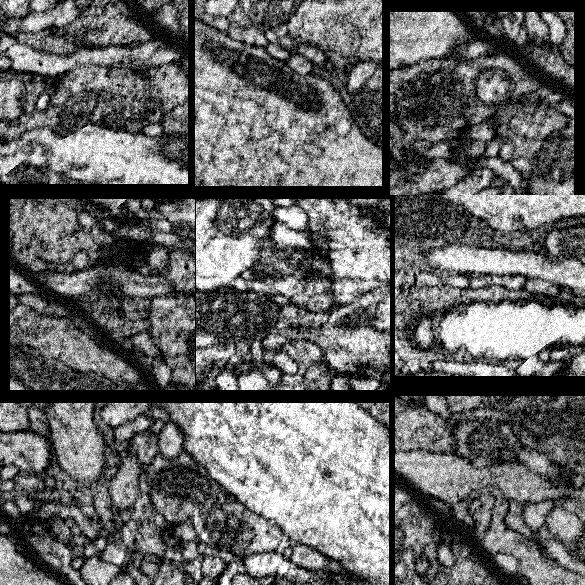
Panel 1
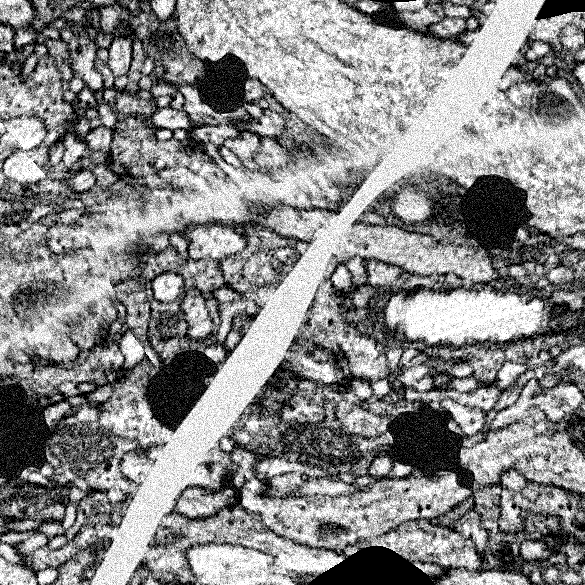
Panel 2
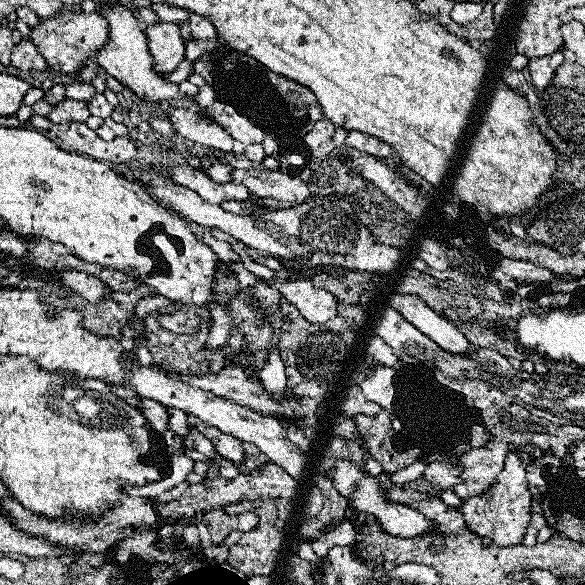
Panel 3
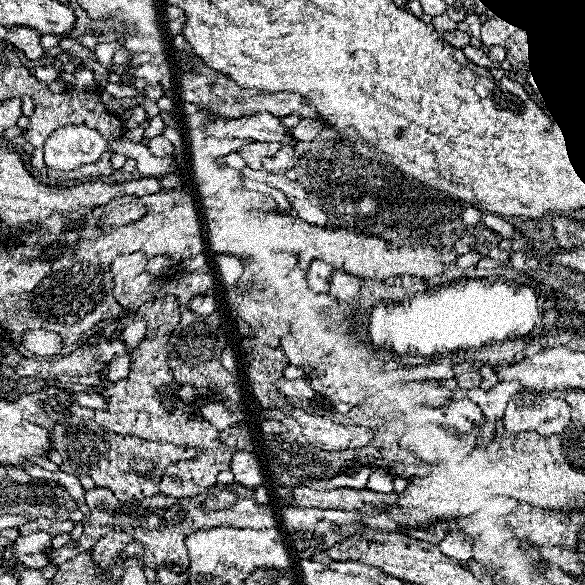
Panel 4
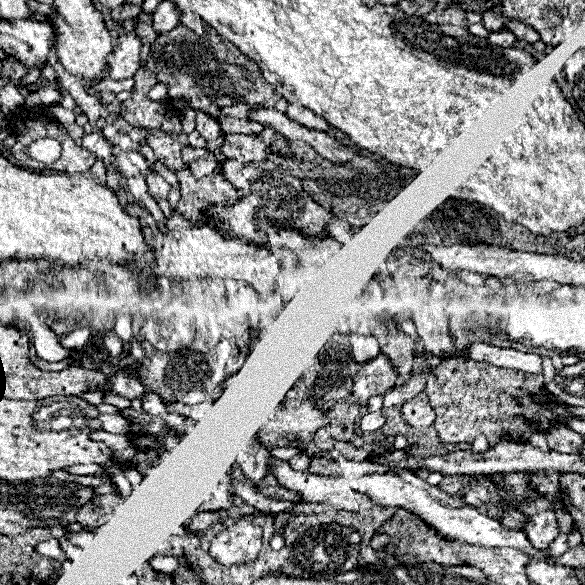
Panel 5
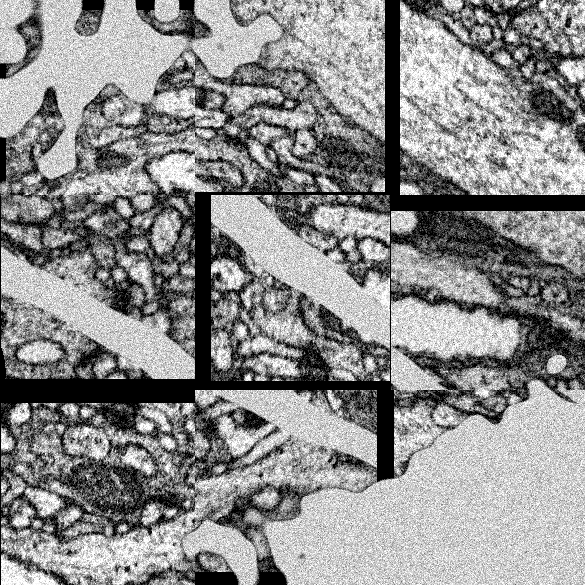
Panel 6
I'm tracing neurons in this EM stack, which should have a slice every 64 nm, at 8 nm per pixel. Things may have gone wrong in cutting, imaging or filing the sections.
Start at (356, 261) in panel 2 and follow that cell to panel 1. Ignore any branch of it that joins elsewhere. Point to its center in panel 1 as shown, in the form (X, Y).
(535, 514)

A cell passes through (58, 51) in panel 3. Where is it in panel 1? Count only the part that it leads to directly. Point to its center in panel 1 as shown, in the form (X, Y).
(30, 453)

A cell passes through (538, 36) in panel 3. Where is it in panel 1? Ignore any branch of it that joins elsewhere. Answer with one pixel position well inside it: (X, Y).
(336, 0)

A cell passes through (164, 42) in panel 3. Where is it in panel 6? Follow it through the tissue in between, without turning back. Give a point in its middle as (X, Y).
(165, 234)

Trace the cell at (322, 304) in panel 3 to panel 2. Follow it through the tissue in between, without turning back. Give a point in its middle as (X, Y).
(217, 242)

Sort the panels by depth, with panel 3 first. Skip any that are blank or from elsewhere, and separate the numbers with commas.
3, 5, 1, 4, 2, 6

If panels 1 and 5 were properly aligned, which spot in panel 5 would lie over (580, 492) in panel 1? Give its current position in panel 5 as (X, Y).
(408, 277)

